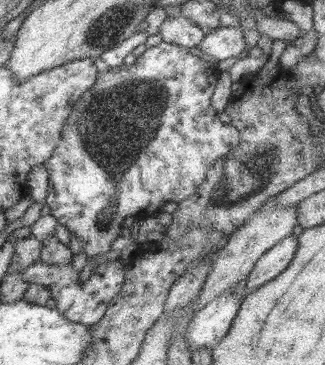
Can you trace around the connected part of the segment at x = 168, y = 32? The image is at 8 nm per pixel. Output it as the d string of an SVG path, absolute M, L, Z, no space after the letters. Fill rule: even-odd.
M185 16L166 18L159 27L159 33L164 42L169 42L185 49L196 46L198 49L202 39L206 36L206 30L200 28Z

